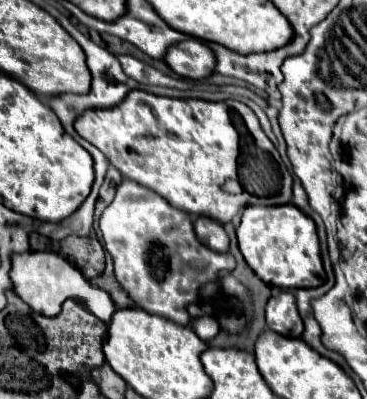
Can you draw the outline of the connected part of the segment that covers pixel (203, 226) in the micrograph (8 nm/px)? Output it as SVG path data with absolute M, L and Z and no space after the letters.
M199 216L193 226L195 226L195 234L201 240L201 244L209 246L215 252L227 252L229 250L229 238L227 238L221 222L217 222L213 218Z

